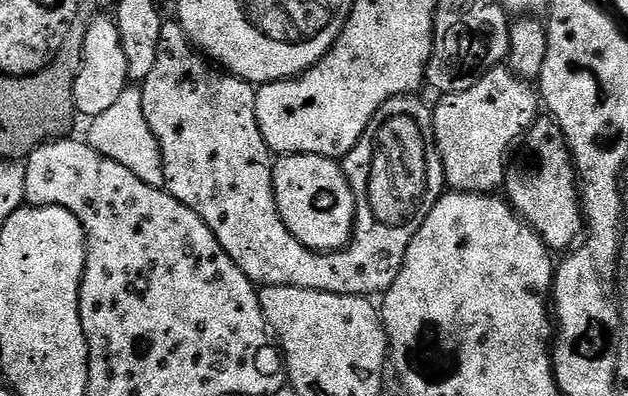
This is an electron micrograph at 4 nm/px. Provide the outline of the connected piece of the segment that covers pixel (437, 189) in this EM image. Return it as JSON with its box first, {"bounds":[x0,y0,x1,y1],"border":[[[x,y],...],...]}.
{"bounds":[141,21,445,296],"border":[[[164,21],[161,40],[157,44],[157,64],[141,84],[145,118],[153,136],[157,136],[163,156],[166,191],[185,204],[217,236],[221,248],[245,272],[256,287],[292,286],[330,294],[382,296],[397,280],[405,264],[405,252],[413,244],[413,236],[425,224],[429,212],[445,193],[443,161],[435,143],[433,110],[415,94],[390,98],[373,116],[361,140],[349,151],[342,163],[349,184],[355,193],[355,233],[342,250],[324,252],[310,250],[285,228],[279,215],[273,184],[273,155],[261,136],[257,124],[256,87],[252,83],[220,72],[191,45],[178,21]]]}

